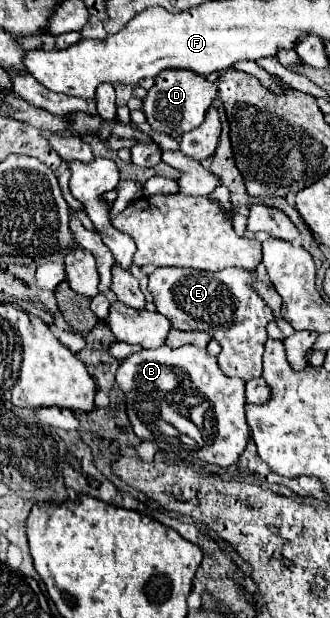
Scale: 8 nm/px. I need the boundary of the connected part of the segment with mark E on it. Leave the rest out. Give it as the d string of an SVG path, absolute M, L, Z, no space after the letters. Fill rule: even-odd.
M155 268L149 274L149 292L157 304L157 312L169 318L175 330L205 330L223 346L219 354L219 366L225 374L251 380L261 376L261 356L267 342L267 324L273 320L271 308L261 300L261 296L251 288L251 274L245 270L221 270L221 272L199 272L193 268Z

